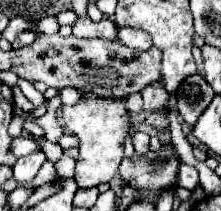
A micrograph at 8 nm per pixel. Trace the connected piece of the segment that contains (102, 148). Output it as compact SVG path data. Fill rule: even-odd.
M82 94L74 106L62 106L64 124L80 140L80 156L76 162L74 180L78 188L94 188L100 182L110 182L124 158L124 140L130 134L130 116L126 110L126 98L102 98Z

